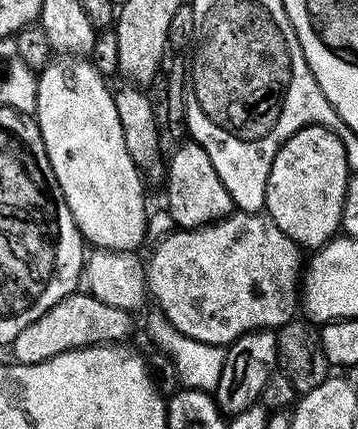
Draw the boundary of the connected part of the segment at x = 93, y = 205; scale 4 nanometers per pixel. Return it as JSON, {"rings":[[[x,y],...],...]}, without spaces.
{"rings":[[[53,58],[44,68],[40,69],[37,78],[37,111],[35,119],[43,146],[47,150],[47,158],[51,162],[51,170],[55,170],[55,178],[63,190],[63,198],[71,210],[71,218],[75,218],[75,226],[81,232],[82,241],[88,242],[93,248],[106,248],[107,250],[119,250],[120,252],[131,252],[140,249],[140,244],[145,240],[145,188],[141,185],[143,179],[137,164],[127,154],[127,145],[123,143],[123,126],[119,122],[119,114],[115,114],[115,102],[113,93],[106,77],[101,75],[99,70],[95,70],[92,59],[89,58]]]}

